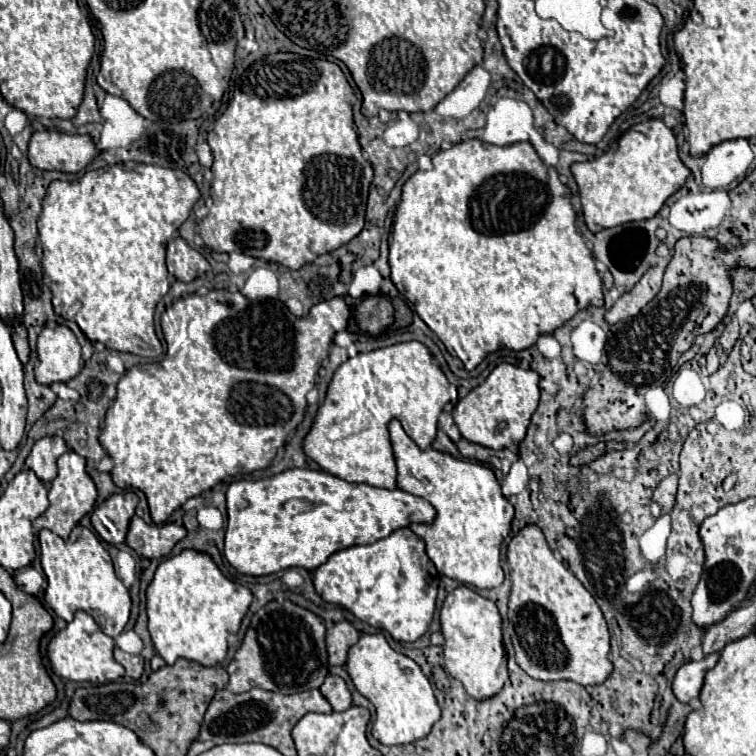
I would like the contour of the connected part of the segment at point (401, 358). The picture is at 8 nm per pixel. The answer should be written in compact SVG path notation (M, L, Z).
M419 341L409 343L397 343L391 347L383 347L371 353L359 353L351 359L347 359L333 375L333 381L329 385L325 403L319 407L313 429L305 437L305 453L317 461L323 471L337 475L345 481L355 483L369 483L373 487L385 487L395 489L397 469L393 459L393 449L389 441L387 425L391 419L399 419L405 433L417 441L421 449L427 449L437 433L437 419L445 407L445 403L458 399L457 387L447 381L445 373L431 363L429 349Z

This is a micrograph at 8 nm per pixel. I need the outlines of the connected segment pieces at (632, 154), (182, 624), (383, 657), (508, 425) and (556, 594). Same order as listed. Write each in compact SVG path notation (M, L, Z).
M661 119L631 127L620 137L617 151L606 151L591 160L573 163L571 171L579 185L585 223L593 233L629 221L651 219L691 175L679 159L673 131Z
M187 549L165 559L147 587L149 633L157 653L167 665L173 665L179 657L205 667L221 663L227 655L227 637L239 631L251 599L251 591L229 581L205 553Z
M383 633L361 635L359 641L349 649L347 671L357 687L357 691L371 699L377 709L377 721L373 723L373 737L383 745L413 743L427 737L433 723L439 721L441 709L437 705L433 687L423 675L421 667L403 653L389 647Z
M501 363L489 373L489 377L479 387L475 387L463 399L459 399L451 415L467 441L479 443L489 449L505 449L525 439L525 431L531 421L531 415L537 409L537 403L539 375L531 369L525 371L521 367Z
M529 525L513 537L507 549L507 567L513 583L507 633L515 647L517 665L541 681L569 679L583 687L603 683L613 669L603 613L593 595L549 549L539 527Z

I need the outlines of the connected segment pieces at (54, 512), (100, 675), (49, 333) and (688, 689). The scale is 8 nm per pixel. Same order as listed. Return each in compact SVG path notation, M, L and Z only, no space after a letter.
M67 451L65 455L59 457L59 461L57 461L59 475L51 481L51 487L49 487L49 503L51 505L41 517L37 517L33 521L33 527L37 531L39 529L49 529L55 535L59 535L61 539L65 539L65 537L69 537L71 529L81 521L81 517L94 509L95 499L97 499L97 487L95 487L93 479L89 477L85 463L87 463L85 457L77 455L75 451Z
M77 611L75 619L51 639L47 653L53 671L59 677L69 681L89 681L93 685L103 685L109 681L117 681L125 675L125 669L113 659L113 649L115 641L99 629L93 617L85 611Z
M57 325L55 329L43 329L39 335L39 343L37 343L37 363L35 363L35 379L41 385L51 385L51 383L65 383L69 379L73 379L79 371L81 371L81 345L77 341L77 337L73 335L73 331L65 325Z
M711 653L707 657L703 657L701 661L687 661L683 663L673 679L673 693L681 703L689 703L691 699L699 697L703 679L707 675L709 669L715 667L715 663L719 661L719 653Z

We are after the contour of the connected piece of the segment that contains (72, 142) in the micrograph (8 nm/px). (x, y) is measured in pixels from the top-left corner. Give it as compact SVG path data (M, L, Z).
M35 131L29 141L29 163L45 171L77 173L99 153L91 135L67 135L57 131Z

